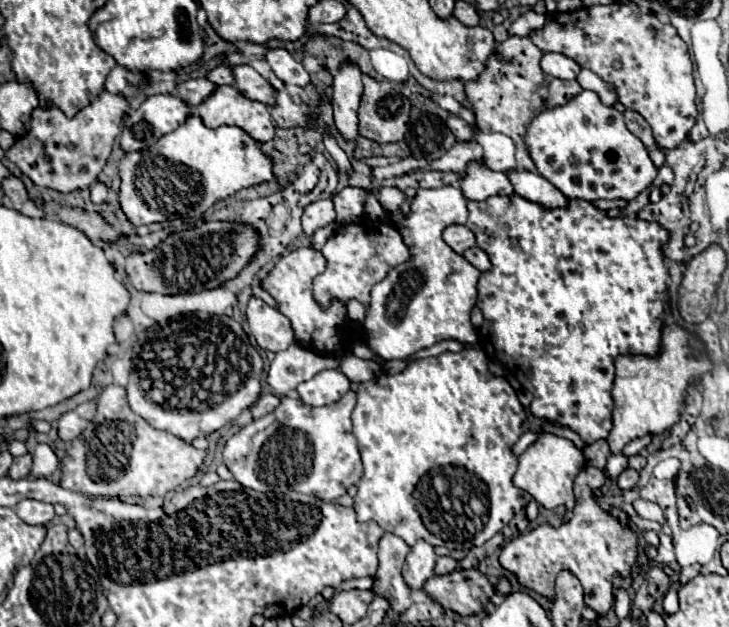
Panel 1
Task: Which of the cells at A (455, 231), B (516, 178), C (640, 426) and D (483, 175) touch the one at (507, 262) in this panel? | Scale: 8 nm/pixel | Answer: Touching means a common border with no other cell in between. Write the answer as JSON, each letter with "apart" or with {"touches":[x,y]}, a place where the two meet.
{"A":{"touches":[472,233]},"B":{"touches":[540,203]},"C":{"touches":[615,373]},"D":{"touches":[490,196]}}

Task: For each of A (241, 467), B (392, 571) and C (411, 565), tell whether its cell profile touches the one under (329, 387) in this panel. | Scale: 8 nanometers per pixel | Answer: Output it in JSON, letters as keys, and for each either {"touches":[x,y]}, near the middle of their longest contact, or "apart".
{"A":{"touches":[322,405]},"B":"apart","C":"apart"}

